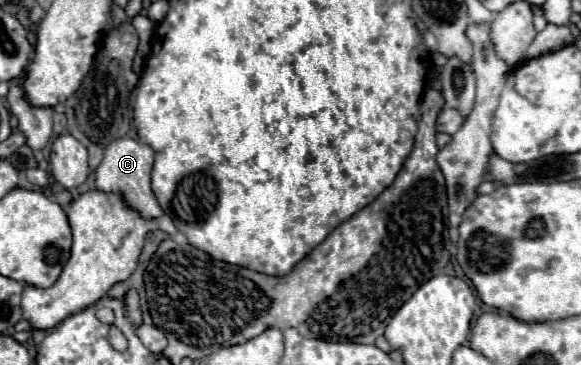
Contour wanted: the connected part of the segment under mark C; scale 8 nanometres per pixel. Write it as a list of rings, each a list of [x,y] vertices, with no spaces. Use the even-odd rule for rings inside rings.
[[[118,138],[118,140],[108,144],[104,158],[102,158],[100,166],[96,168],[96,188],[100,192],[118,194],[120,200],[128,208],[136,210],[146,220],[160,218],[164,214],[164,210],[160,208],[156,196],[150,188],[152,164],[154,164],[154,150],[148,144],[142,144],[140,140],[132,140],[132,138]]]

